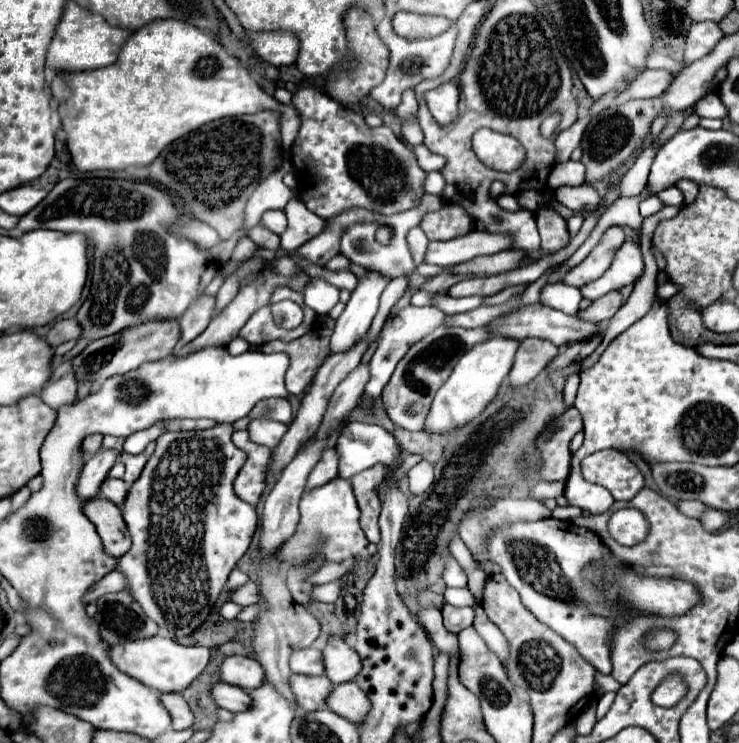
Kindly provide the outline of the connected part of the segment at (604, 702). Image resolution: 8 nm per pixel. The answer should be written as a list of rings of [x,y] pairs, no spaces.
[[[608,692],[608,694],[604,694],[604,696],[600,696],[598,698],[598,712],[596,712],[596,718],[600,720],[606,712],[608,712],[608,708],[612,706],[612,702],[614,702],[614,692]]]

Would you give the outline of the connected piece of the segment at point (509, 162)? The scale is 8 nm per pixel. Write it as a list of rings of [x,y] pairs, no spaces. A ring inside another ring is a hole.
[[[482,128],[472,138],[476,156],[492,170],[514,172],[524,162],[524,146],[506,134]]]

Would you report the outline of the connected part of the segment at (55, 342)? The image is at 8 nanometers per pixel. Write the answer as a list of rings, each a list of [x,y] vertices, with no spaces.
[[[70,318],[70,320],[58,320],[58,322],[50,328],[50,332],[46,334],[46,342],[48,342],[52,348],[56,348],[56,346],[60,346],[62,342],[74,340],[74,338],[78,338],[78,336],[80,336],[80,324],[78,324],[74,318]]]

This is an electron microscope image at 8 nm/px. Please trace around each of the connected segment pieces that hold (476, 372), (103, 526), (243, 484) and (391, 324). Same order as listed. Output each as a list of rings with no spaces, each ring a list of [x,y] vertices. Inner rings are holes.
[[[494,336],[486,342],[480,342],[474,348],[470,348],[460,358],[460,362],[454,366],[454,370],[452,370],[450,378],[444,382],[444,386],[436,392],[430,412],[428,412],[428,420],[424,422],[424,432],[448,434],[448,432],[458,430],[464,424],[472,422],[476,416],[480,416],[480,412],[484,412],[484,408],[496,396],[502,380],[508,376],[518,344],[520,344],[518,340]]]
[[[102,498],[88,500],[84,504],[84,514],[96,526],[96,532],[100,534],[108,554],[120,558],[124,556],[124,552],[128,552],[128,548],[132,546],[132,540],[128,536],[128,528],[124,524],[122,512],[116,504]]]
[[[236,430],[232,434],[232,442],[248,454],[246,464],[242,466],[242,470],[236,476],[234,492],[240,500],[256,506],[258,500],[260,500],[260,494],[264,490],[264,470],[266,470],[266,464],[270,460],[272,450],[264,448],[260,444],[254,444],[248,438],[246,430]]]
[[[406,306],[402,308],[398,314],[390,316],[386,322],[384,322],[384,328],[382,328],[382,334],[380,334],[380,340],[378,340],[378,346],[374,350],[374,356],[370,360],[370,380],[365,386],[364,396],[367,399],[364,401],[364,408],[369,410],[372,408],[370,403],[380,396],[384,384],[388,384],[396,364],[406,356],[408,348],[416,342],[420,342],[424,336],[428,336],[428,332],[434,332],[438,326],[442,326],[446,322],[446,314],[440,312],[438,308],[430,308],[430,306],[424,306],[424,308],[416,308],[416,306]]]

